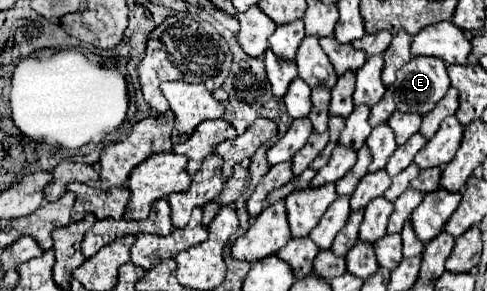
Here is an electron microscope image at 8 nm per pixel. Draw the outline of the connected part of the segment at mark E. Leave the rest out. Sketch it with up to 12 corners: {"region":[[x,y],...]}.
{"region":[[413,57],[397,71],[399,113],[423,117],[449,89],[447,65]]}

